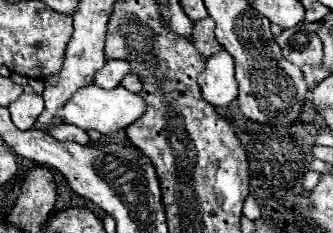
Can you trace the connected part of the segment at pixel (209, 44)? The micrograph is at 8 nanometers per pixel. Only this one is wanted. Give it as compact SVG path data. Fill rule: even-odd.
M210 16L204 18L204 20L194 22L192 42L200 50L200 54L204 54L206 58L208 56L214 56L214 54L218 54L222 50L222 46L218 44L218 40L214 36L214 22L212 22Z

